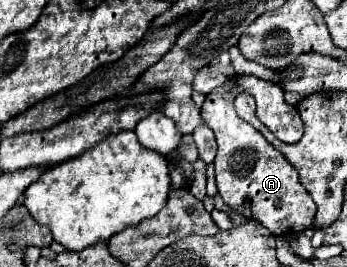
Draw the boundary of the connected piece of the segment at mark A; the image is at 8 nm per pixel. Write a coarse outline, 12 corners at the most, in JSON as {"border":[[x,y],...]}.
{"border":[[239,90],[207,94],[215,178],[273,236],[313,224],[297,170],[237,118]]}

